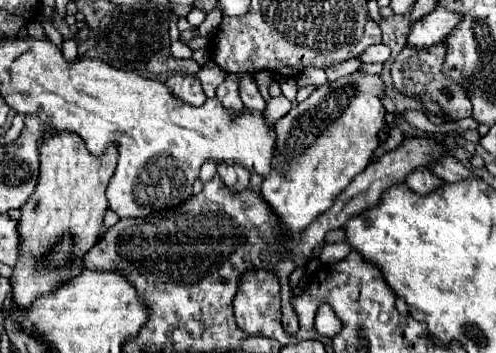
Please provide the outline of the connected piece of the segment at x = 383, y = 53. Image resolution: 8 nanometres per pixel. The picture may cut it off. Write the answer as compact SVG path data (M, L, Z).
M377 44L377 46L371 46L369 50L365 50L359 58L363 64L367 64L367 62L381 62L383 64L389 60L389 56L391 56L391 48L387 44Z

